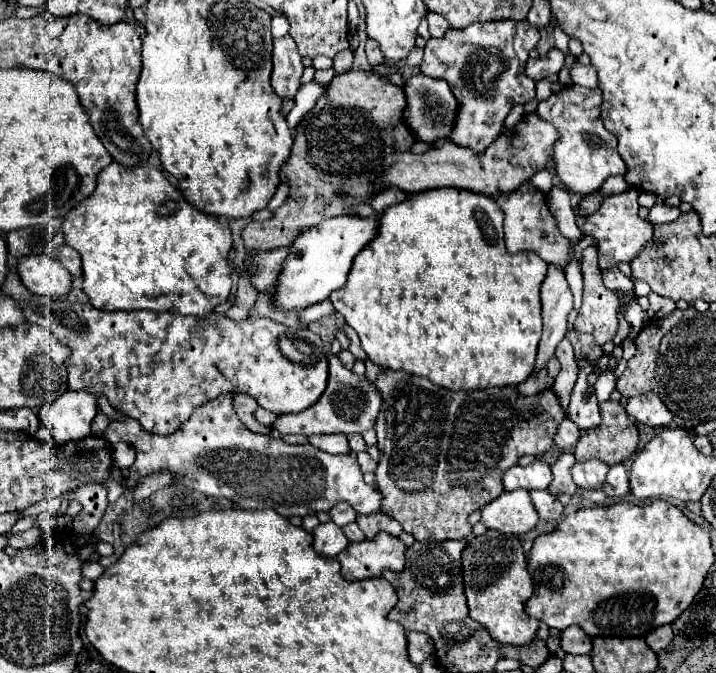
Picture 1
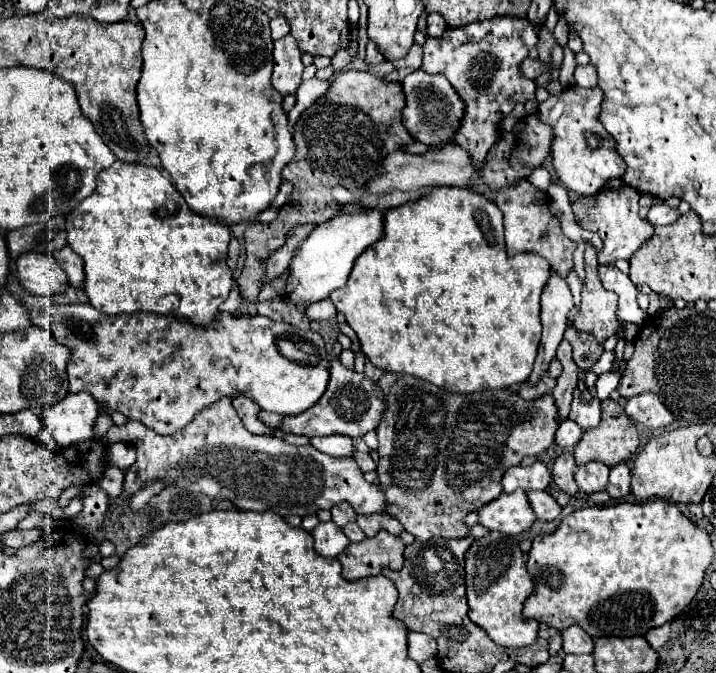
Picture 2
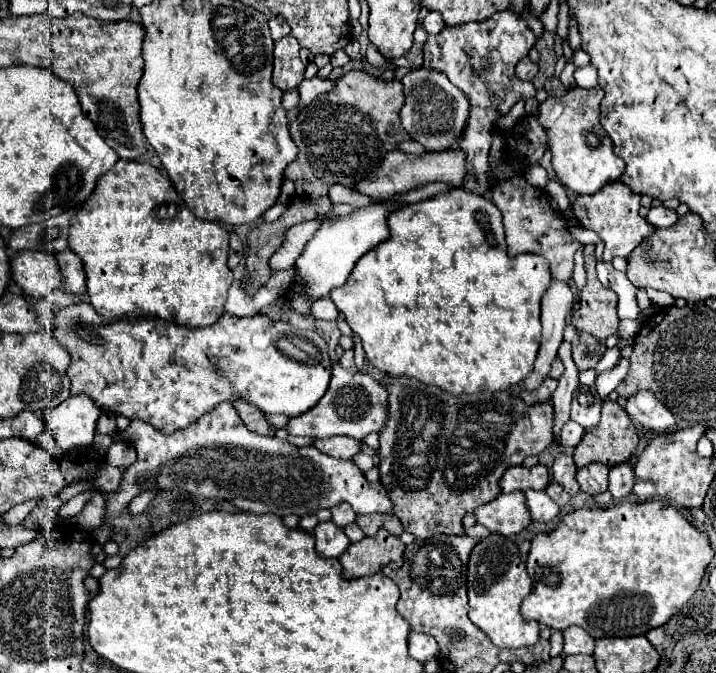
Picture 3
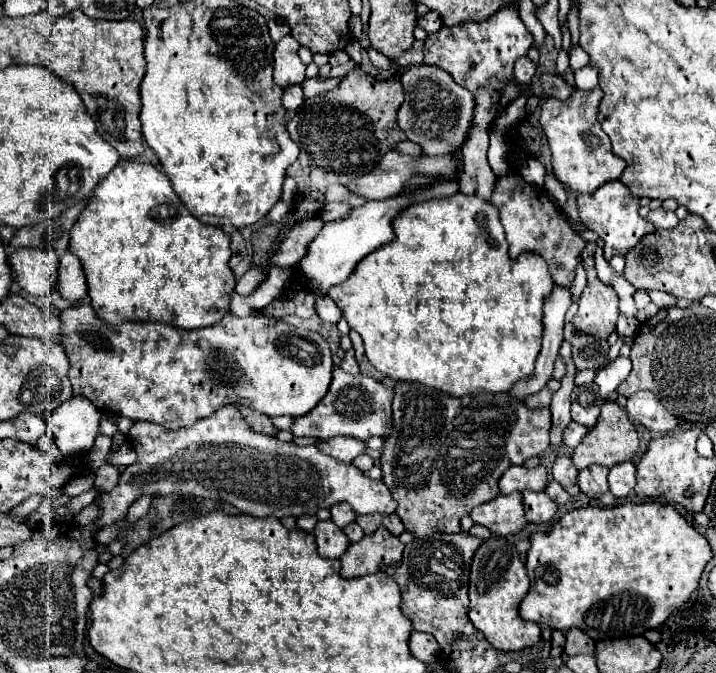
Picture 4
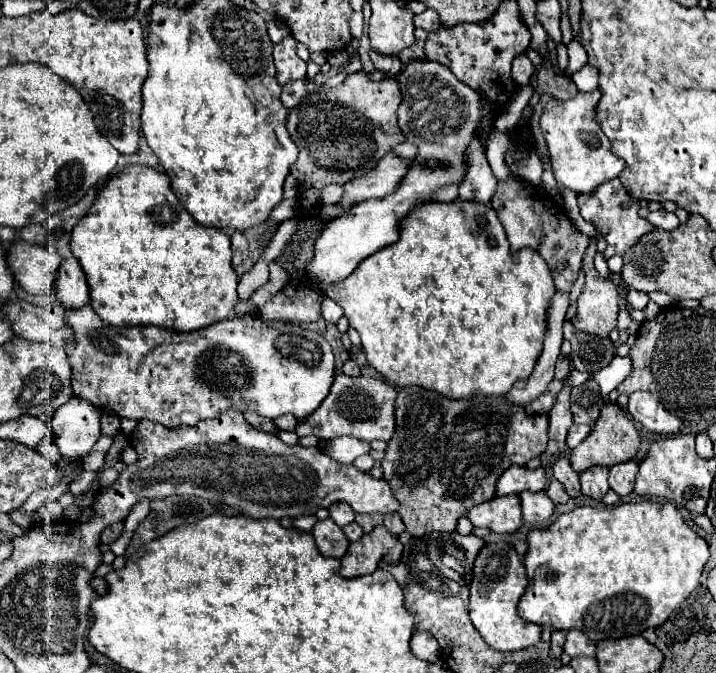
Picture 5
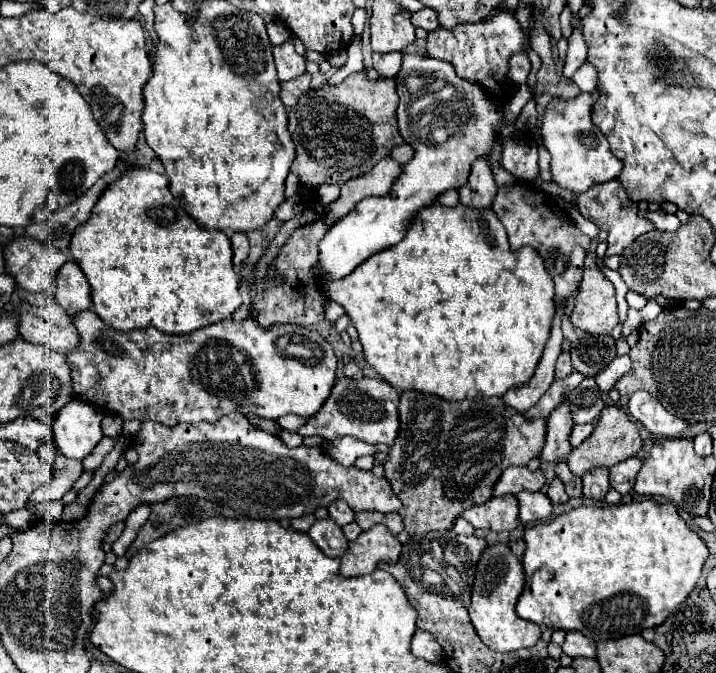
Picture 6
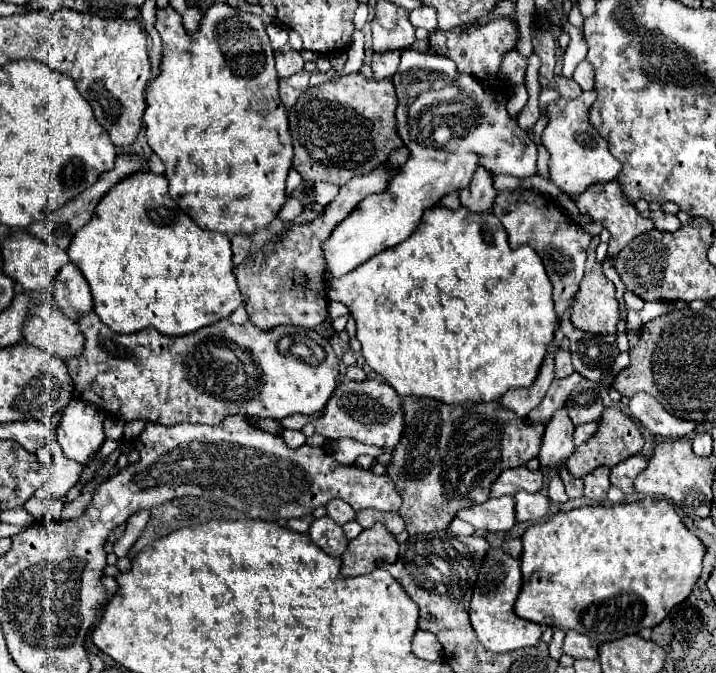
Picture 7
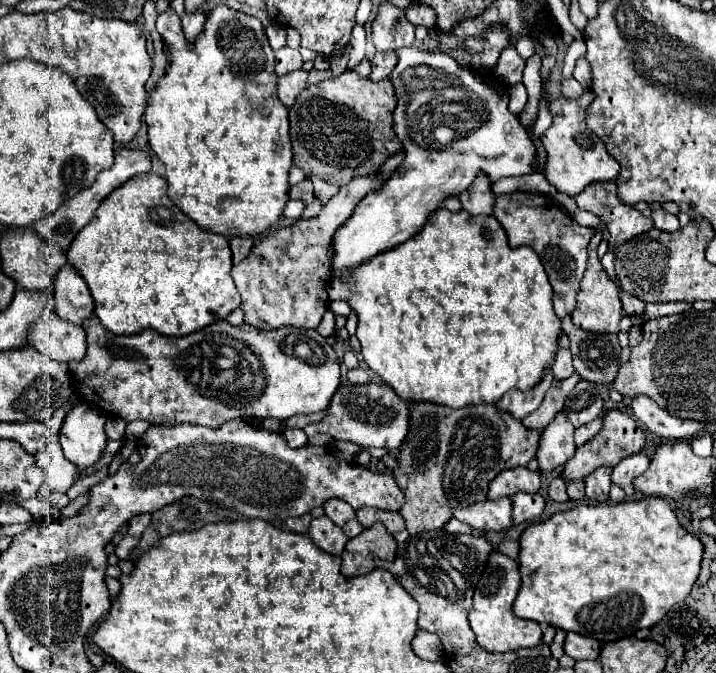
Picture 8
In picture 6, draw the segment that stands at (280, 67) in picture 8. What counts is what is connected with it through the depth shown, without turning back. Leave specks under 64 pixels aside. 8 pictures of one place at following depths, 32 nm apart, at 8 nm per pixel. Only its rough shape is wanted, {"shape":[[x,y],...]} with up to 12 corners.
{"shape":[[292,38],[274,46],[278,82],[306,72]]}

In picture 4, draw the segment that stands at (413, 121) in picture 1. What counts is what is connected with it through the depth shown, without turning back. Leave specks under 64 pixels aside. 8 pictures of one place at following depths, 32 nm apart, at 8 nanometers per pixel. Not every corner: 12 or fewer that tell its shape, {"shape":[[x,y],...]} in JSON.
{"shape":[[410,66],[398,124],[426,156],[458,152],[472,94],[436,66]]}

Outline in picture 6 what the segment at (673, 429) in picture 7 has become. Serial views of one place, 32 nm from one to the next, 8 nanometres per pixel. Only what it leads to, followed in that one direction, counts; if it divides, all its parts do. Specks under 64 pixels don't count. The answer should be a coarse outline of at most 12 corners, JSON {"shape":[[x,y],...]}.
{"shape":[[648,392],[632,394],[628,412],[658,436],[680,438],[688,422]]}

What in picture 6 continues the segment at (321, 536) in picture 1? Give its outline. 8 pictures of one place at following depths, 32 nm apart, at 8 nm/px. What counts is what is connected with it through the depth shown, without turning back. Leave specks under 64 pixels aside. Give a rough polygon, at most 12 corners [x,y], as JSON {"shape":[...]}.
{"shape":[[330,518],[316,520],[308,534],[326,556],[348,548],[342,528]]}

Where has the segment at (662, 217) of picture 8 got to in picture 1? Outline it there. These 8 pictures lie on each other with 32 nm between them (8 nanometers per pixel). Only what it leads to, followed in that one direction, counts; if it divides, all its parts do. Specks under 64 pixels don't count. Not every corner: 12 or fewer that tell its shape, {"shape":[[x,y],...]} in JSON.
{"shape":[[666,204],[650,208],[650,224],[672,222],[680,216],[680,208]]}

